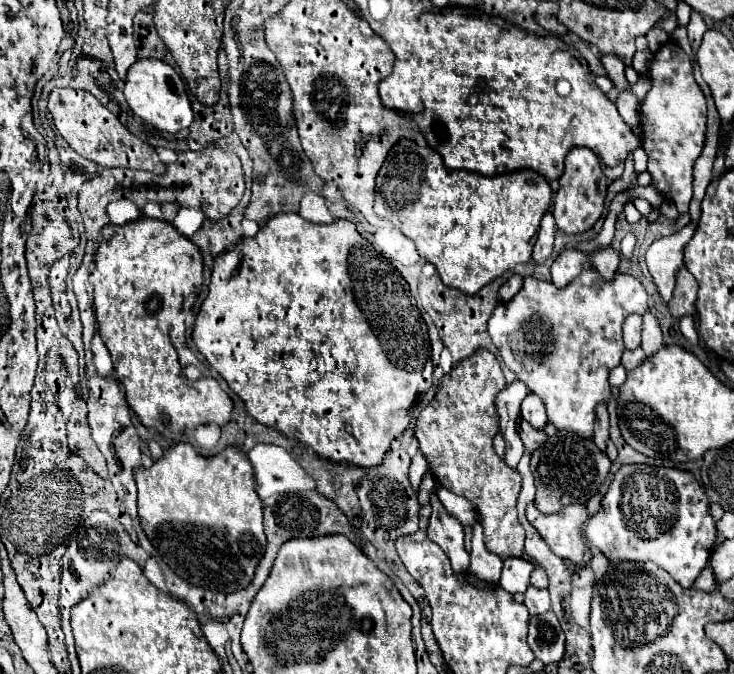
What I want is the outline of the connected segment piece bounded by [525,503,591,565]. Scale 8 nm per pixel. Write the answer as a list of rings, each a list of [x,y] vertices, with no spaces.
[[[533,503],[525,509],[529,523],[539,531],[543,541],[559,555],[561,559],[569,559],[573,563],[585,565],[591,559],[591,549],[585,543],[581,527],[589,517],[585,505],[569,505],[559,513],[543,515]]]

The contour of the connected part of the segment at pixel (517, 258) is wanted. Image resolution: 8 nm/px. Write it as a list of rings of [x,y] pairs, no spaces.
[[[401,139],[391,149],[377,175],[375,213],[381,219],[399,225],[399,229],[415,243],[419,255],[435,265],[443,285],[473,295],[517,263],[531,261],[539,223],[549,211],[551,199],[553,191],[549,181],[533,169],[497,177],[483,177],[471,171],[451,171],[443,167],[443,159],[437,151],[431,151],[431,147],[419,147],[415,141]]]

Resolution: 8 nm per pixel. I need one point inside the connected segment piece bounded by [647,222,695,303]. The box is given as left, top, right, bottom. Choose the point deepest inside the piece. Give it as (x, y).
(664, 257)

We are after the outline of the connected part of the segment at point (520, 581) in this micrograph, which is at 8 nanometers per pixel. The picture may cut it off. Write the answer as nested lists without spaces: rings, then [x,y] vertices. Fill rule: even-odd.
[[[519,557],[505,559],[499,585],[509,593],[523,593],[529,587],[531,569],[533,569],[533,563],[525,561],[525,559],[519,559]]]

